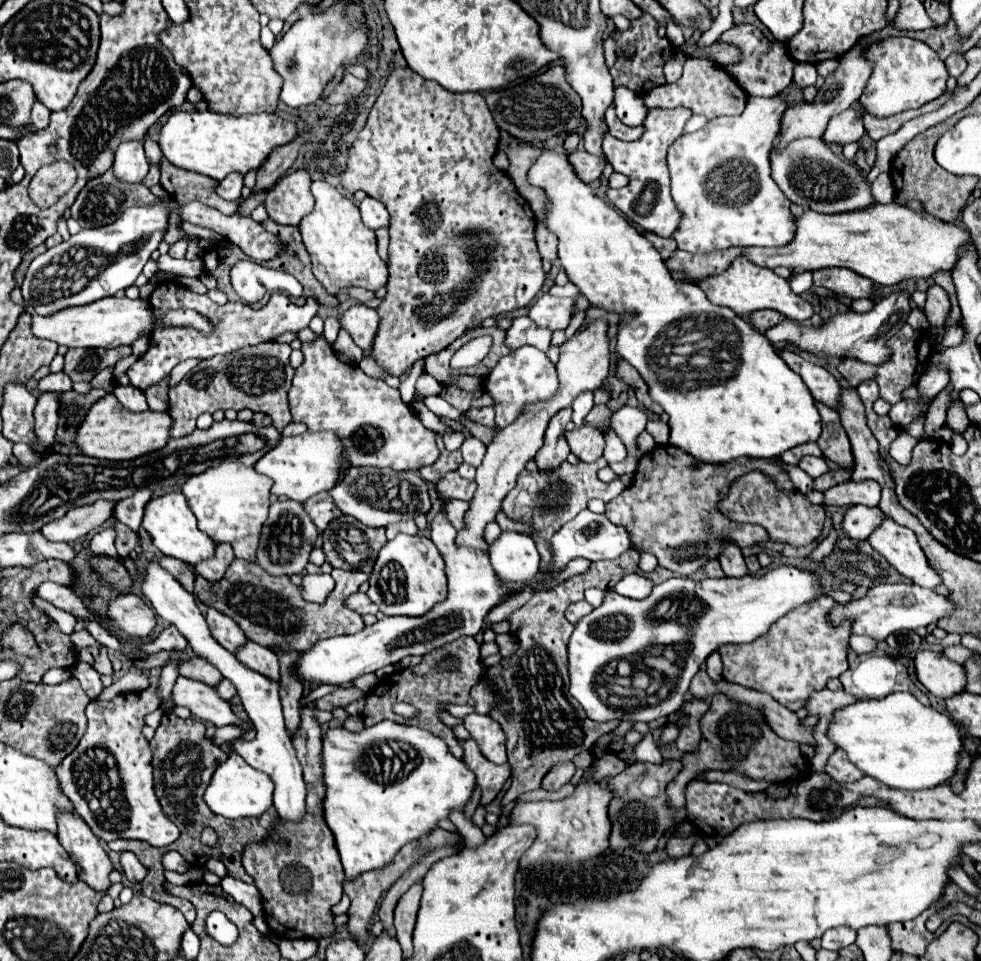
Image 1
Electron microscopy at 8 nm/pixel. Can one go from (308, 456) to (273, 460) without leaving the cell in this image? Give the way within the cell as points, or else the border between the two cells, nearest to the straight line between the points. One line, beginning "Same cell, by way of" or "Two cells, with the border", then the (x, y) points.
Same cell, by way of (291, 457)

